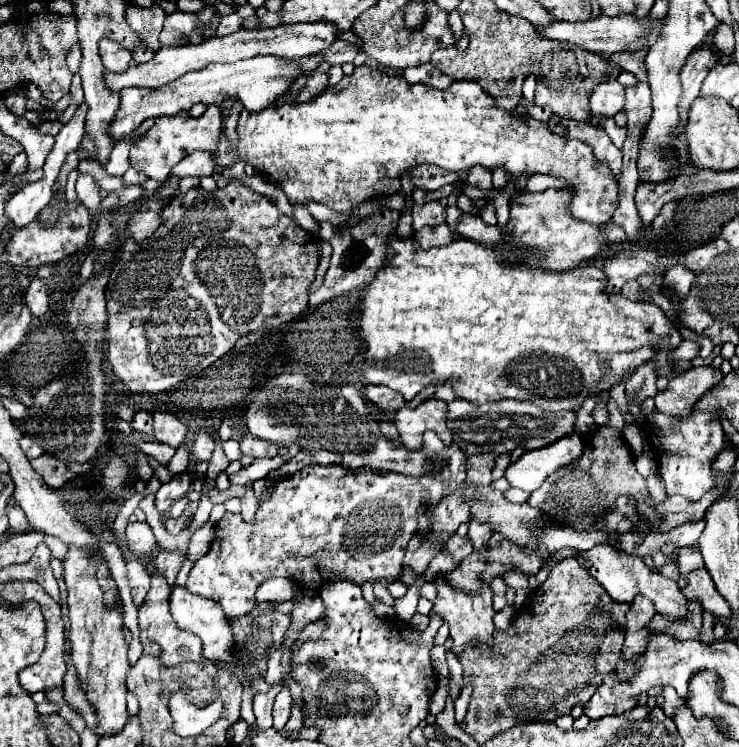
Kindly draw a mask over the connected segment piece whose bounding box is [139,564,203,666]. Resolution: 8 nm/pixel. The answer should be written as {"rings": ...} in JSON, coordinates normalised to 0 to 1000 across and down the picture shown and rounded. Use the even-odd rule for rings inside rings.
{"rings":[[[199,755],[196,758],[196,766],[204,771],[204,787],[196,798],[196,806],[188,811],[188,841],[191,841],[191,859],[212,859],[218,865],[218,886],[223,892],[240,892],[240,889],[248,889],[248,886],[261,886],[261,884],[272,884],[272,857],[264,851],[264,849],[256,849],[256,846],[248,846],[242,843],[242,838],[237,835],[231,819],[229,819],[229,798],[231,798],[231,787],[234,782],[226,782],[223,771],[207,760],[202,763]]]}

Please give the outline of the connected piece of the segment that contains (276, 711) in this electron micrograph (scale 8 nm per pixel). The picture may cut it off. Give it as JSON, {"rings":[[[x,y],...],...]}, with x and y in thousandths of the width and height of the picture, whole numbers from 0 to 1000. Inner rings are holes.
{"rings":[[[386,918],[378,929],[375,929],[375,940],[372,940],[372,948],[369,948],[369,972],[375,975],[375,977],[380,977],[386,969],[388,969],[388,964],[391,964],[391,959],[394,959],[394,942],[396,942],[396,934],[394,934],[394,926],[391,926],[391,921]]]}

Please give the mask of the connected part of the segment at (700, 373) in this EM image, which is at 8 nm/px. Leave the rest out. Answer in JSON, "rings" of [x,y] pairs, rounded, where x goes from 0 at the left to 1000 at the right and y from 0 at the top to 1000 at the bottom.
{"rings":[[[965,490],[935,493],[927,501],[908,506],[903,519],[886,530],[889,552],[897,552],[913,560],[932,557],[946,530],[959,525],[976,509],[978,509],[978,498],[973,493],[965,493]]]}

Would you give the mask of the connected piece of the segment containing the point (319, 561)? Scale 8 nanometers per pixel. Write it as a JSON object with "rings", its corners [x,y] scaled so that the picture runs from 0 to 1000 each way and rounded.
{"rings":[[[415,624],[396,637],[369,648],[364,669],[350,675],[350,683],[340,699],[332,699],[326,688],[313,685],[307,685],[296,696],[296,701],[291,704],[291,723],[286,728],[286,736],[264,752],[256,768],[253,790],[258,795],[294,806],[315,830],[337,822],[348,811],[348,787],[364,774],[375,771],[391,774],[418,790],[432,790],[437,782],[453,779],[456,774],[472,776],[486,784],[491,779],[516,779],[518,784],[526,784],[543,771],[551,726],[564,712],[564,683],[572,659],[583,664],[583,675],[589,677],[594,667],[605,661],[605,656],[605,648],[586,635],[559,640],[491,625],[488,629],[467,629],[461,624]]]}

